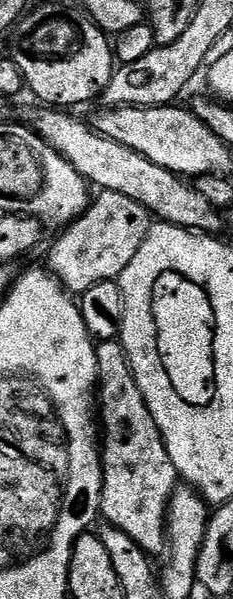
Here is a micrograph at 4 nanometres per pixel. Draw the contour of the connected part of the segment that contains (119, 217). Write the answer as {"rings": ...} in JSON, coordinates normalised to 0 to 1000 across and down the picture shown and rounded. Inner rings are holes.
{"rings":[[[438,319],[339,366],[262,387],[215,419],[210,451],[305,489],[395,482],[429,469],[502,467],[549,449],[549,436],[584,429],[584,416],[618,409],[652,377],[652,361],[618,342],[532,329],[532,322]]]}

